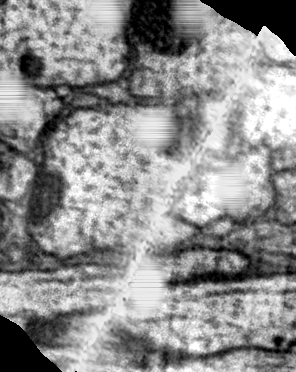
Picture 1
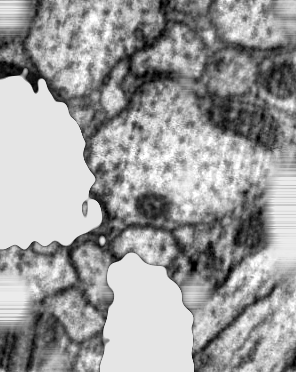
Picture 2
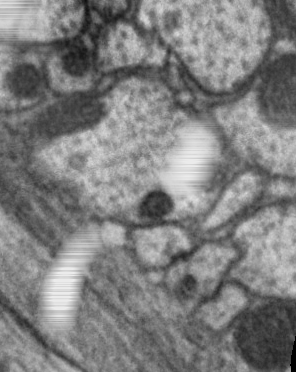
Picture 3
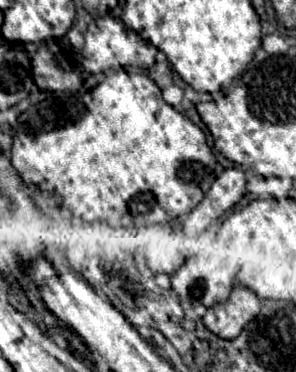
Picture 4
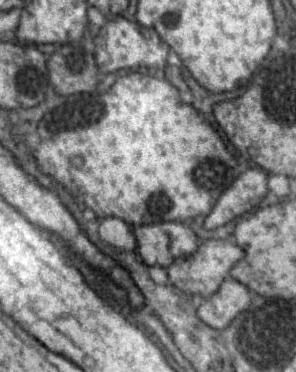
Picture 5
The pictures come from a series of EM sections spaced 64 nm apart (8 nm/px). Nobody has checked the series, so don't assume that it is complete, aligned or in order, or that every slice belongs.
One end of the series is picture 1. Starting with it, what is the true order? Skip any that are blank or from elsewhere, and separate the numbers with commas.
1, 5, 3, 4, 2

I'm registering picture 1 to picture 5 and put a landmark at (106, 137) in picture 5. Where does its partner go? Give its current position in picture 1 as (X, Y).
(80, 193)

